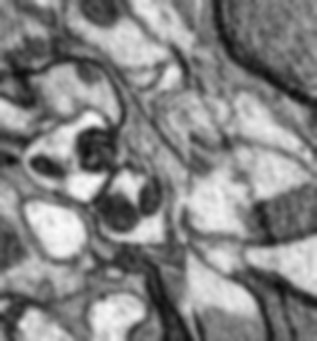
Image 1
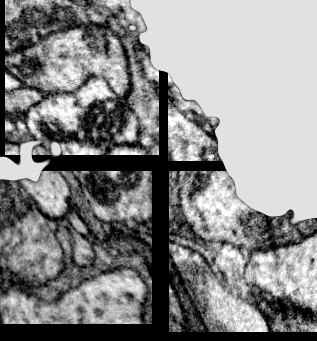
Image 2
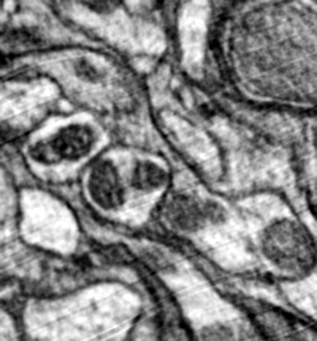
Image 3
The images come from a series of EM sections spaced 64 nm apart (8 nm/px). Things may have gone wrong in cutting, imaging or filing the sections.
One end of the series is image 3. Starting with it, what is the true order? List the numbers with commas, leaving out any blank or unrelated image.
3, 1, 2

